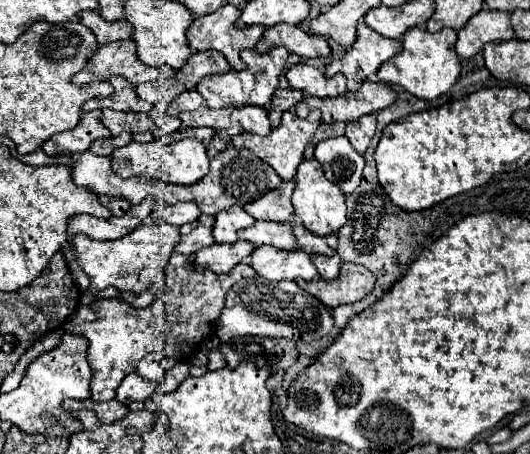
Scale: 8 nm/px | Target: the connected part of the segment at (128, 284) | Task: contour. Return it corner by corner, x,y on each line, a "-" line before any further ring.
143,223
133,233
115,241
95,241
83,233
77,235
73,239
77,261
91,281
89,289
81,295
81,303
89,305
97,297
97,293
109,285
117,287
119,291
129,291
129,293
139,295
165,269
177,241
179,241
179,229
173,225
165,225
165,223
163,225

